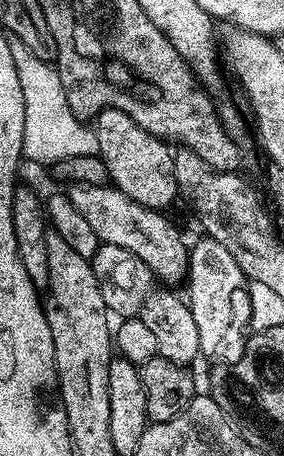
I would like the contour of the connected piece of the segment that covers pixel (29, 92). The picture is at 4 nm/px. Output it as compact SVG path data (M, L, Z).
M35 60L30 63L20 63L17 68L24 106L22 155L44 166L50 166L56 160L96 155L99 143L95 133L91 130L85 132L84 125L69 110L58 71L52 65L50 68L47 62Z

